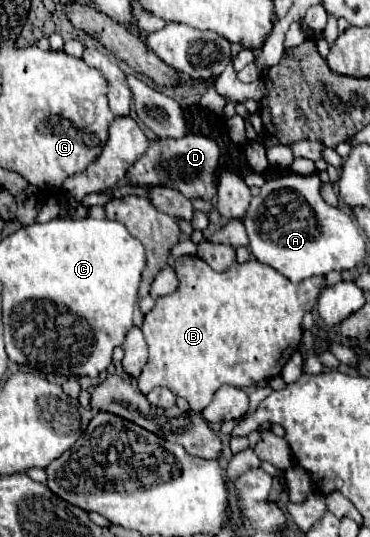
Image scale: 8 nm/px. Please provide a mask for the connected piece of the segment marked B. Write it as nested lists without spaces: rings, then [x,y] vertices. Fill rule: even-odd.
[[[182,255],[174,263],[174,273],[178,277],[176,291],[158,297],[142,325],[150,355],[138,377],[138,389],[148,393],[160,385],[168,387],[174,395],[184,397],[196,413],[222,385],[250,387],[280,375],[290,355],[298,351],[302,315],[314,307],[324,283],[324,277],[292,283],[254,257],[218,273],[200,257]],[[260,313],[262,333],[258,335]]]

